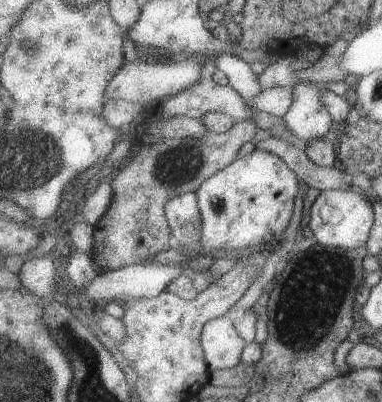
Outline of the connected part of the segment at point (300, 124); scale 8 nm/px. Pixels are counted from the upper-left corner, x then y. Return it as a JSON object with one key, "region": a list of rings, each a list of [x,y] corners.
{"region":[[[303,81],[303,83],[295,85],[295,103],[293,103],[291,111],[284,117],[289,131],[295,131],[295,135],[301,137],[307,144],[325,139],[333,129],[334,114],[323,103],[325,91],[329,91],[325,83],[317,81]]]}

